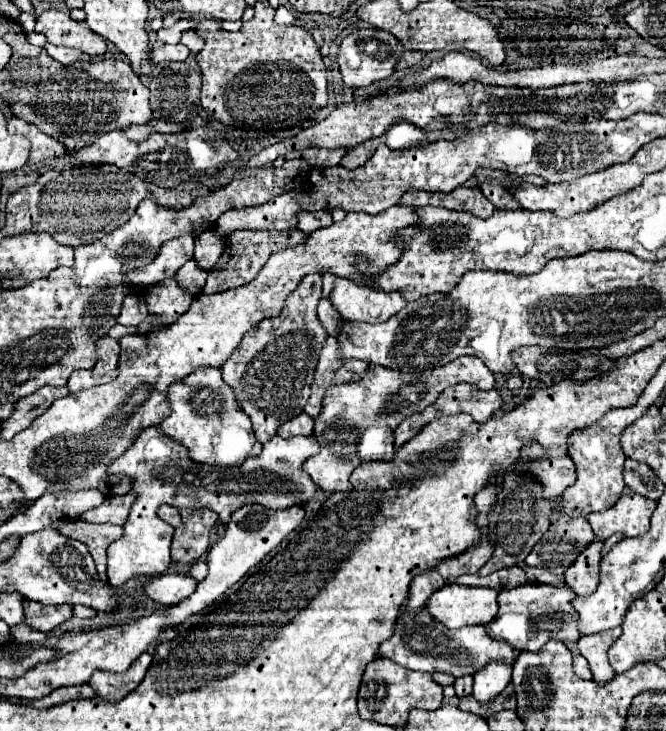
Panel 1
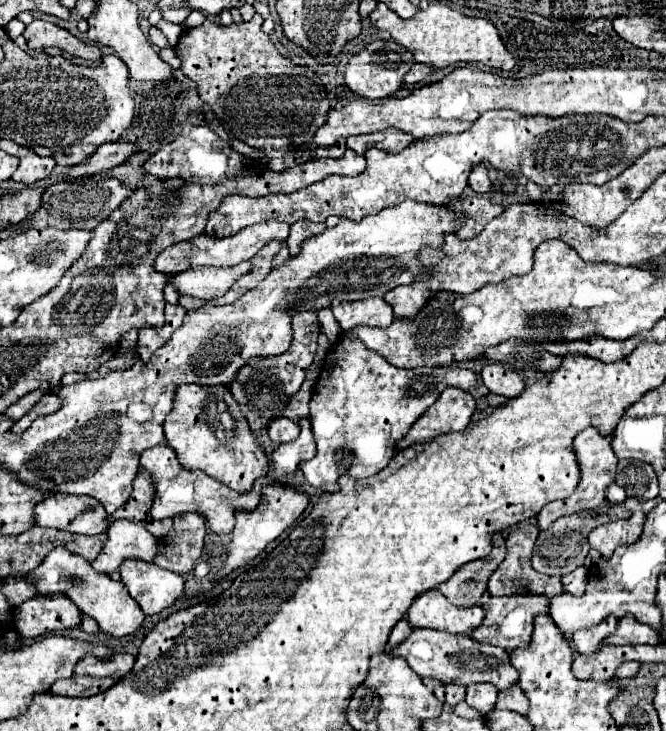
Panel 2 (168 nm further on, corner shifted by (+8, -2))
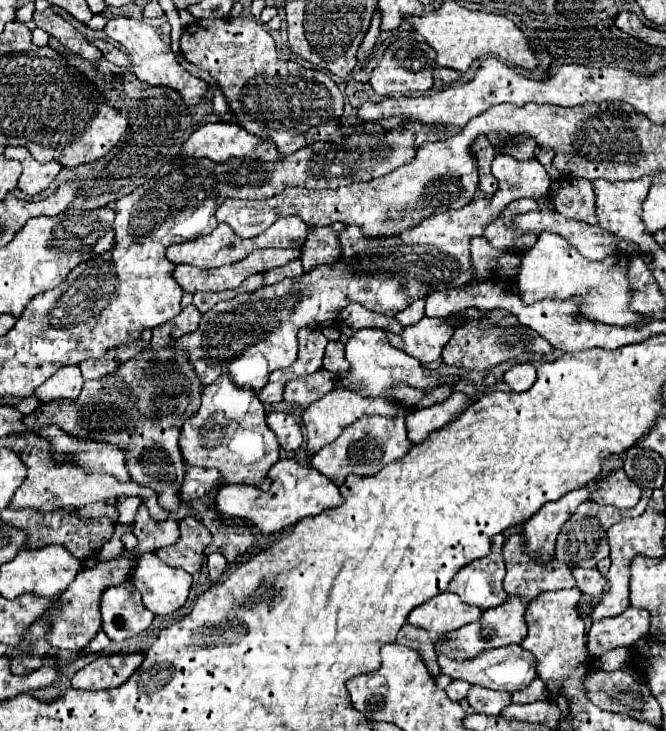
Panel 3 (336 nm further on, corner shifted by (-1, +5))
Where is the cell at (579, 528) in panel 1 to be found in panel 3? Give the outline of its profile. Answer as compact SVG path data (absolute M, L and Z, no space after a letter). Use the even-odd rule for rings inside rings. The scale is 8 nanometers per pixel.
M595 501L583 503L577 507L577 511L567 519L567 523L563 525L559 537L557 537L557 545L555 545L555 559L567 563L571 569L573 567L595 567L603 557L609 555L609 545L607 545L607 529L625 519L625 517L633 517L631 509L617 509L613 505L599 505Z

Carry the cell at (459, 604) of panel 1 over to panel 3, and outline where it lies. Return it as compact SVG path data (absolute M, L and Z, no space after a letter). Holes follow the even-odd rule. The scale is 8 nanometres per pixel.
M445 591L425 601L421 607L415 607L409 613L409 623L429 631L431 635L439 635L439 633L459 629L467 623L473 623L481 619L481 615L483 615L481 609L465 605L457 595L453 595L451 591Z

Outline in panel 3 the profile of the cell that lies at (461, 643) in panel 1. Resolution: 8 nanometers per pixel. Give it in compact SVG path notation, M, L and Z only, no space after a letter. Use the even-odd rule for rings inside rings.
M447 633L439 635L439 639L435 641L435 653L437 653L437 661L439 661L439 667L441 667L441 673L451 677L451 679L463 679L471 685L481 685L481 687L487 687L487 689L497 689L497 691L507 691L507 693L513 693L513 691L519 691L519 689L525 689L537 675L535 675L535 657L525 651L521 645L509 645L509 647L499 647L499 649L487 649L485 653L479 653L475 659L469 659L469 661L457 661L457 659L451 659L447 657L439 645L449 641L447 639Z

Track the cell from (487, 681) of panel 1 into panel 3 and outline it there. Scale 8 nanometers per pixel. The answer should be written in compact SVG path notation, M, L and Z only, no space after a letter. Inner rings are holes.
M473 685L467 693L467 701L477 713L499 715L511 703L511 695L505 691L489 691L485 687Z

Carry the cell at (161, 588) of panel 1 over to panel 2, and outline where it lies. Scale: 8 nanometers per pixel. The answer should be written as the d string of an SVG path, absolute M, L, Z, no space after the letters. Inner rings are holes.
M128 558L120 566L120 576L130 596L146 616L160 614L172 606L184 590L184 578L144 560Z

